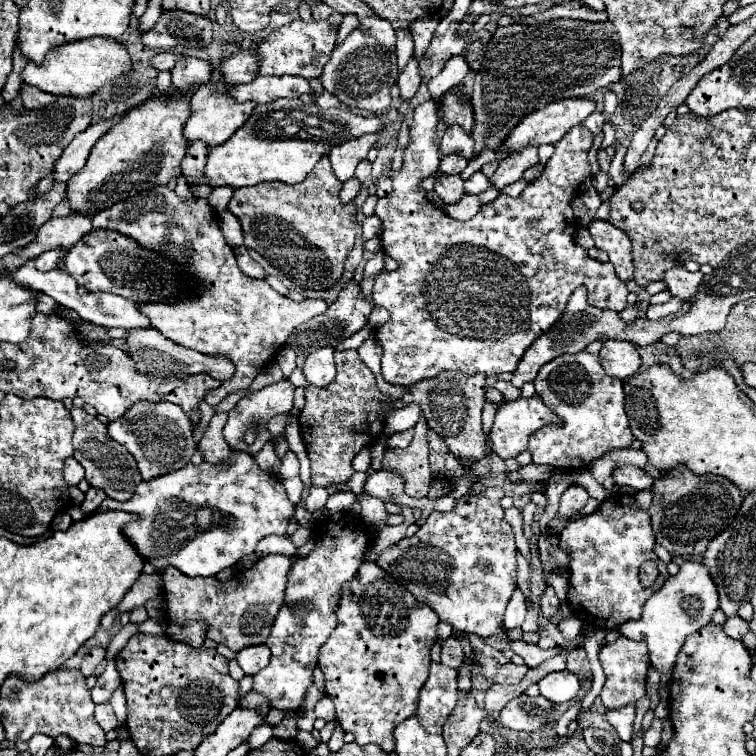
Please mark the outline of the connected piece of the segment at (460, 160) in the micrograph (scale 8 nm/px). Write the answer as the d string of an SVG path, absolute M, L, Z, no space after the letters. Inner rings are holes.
M460 154L442 156L442 162L440 162L440 170L444 174L460 174L466 166L468 166L468 160L464 156L460 156Z

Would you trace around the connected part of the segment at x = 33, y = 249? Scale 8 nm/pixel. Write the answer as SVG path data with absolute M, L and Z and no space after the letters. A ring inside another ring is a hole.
M70 214L66 218L50 218L38 232L38 236L34 238L34 242L30 242L26 246L26 250L16 256L16 254L8 254L2 258L2 266L4 268L18 268L18 264L40 256L42 252L56 248L56 246L64 246L70 248L72 244L76 244L78 238L82 238L88 230L92 230L90 218L88 216L76 216Z

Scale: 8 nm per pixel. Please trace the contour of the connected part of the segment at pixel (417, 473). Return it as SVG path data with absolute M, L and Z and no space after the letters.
M422 416L414 426L414 440L408 448L386 450L382 468L392 470L404 478L404 492L412 498L424 498L432 484L432 472L428 466L428 424Z

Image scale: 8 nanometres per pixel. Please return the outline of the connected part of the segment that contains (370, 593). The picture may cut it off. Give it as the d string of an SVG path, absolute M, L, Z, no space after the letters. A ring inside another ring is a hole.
M364 562L356 574L356 580L344 584L338 626L320 648L318 666L326 678L328 698L336 706L336 718L344 732L354 734L356 744L376 744L388 754L394 750L392 728L404 722L416 710L416 696L428 678L430 646L436 642L438 622L440 620L432 608L418 604L418 600L388 572L378 568L376 562Z

